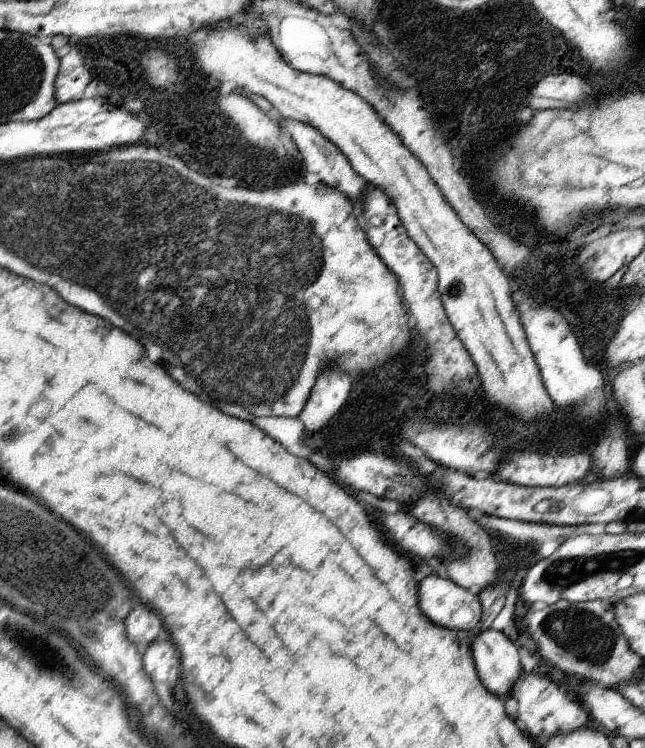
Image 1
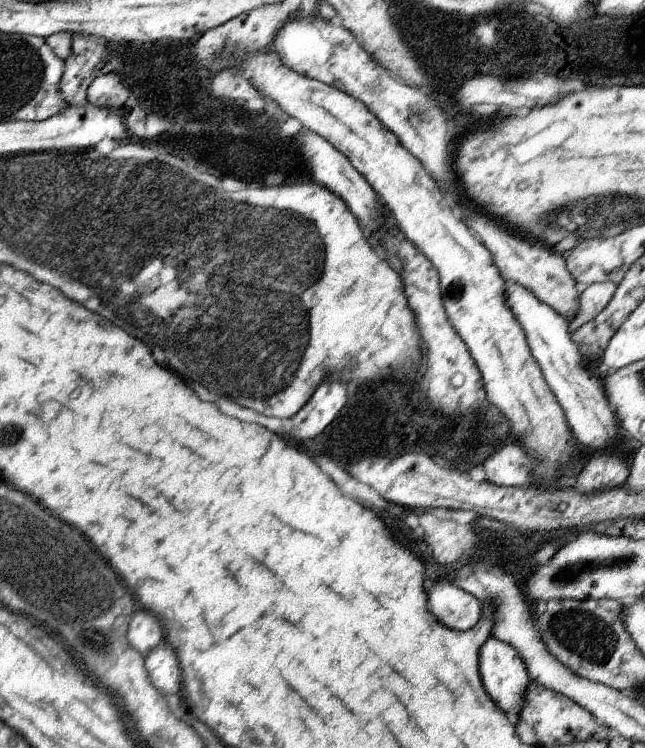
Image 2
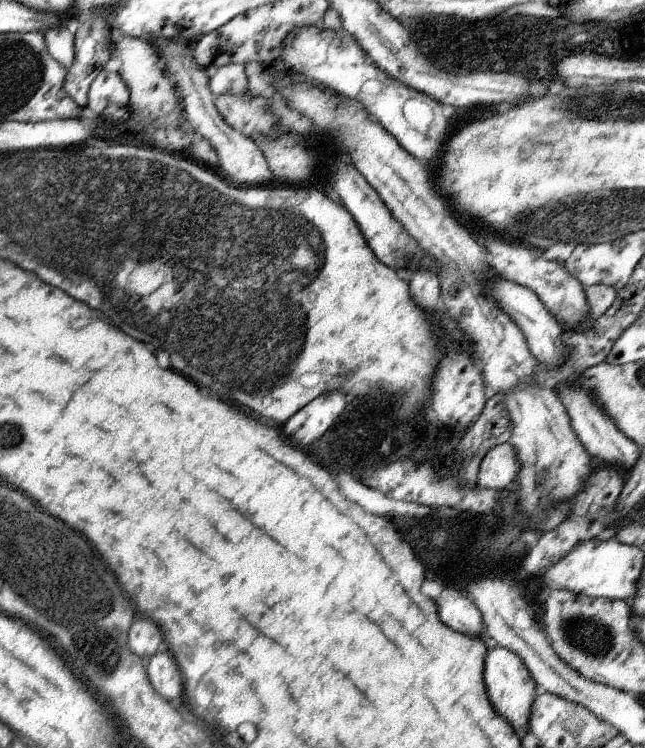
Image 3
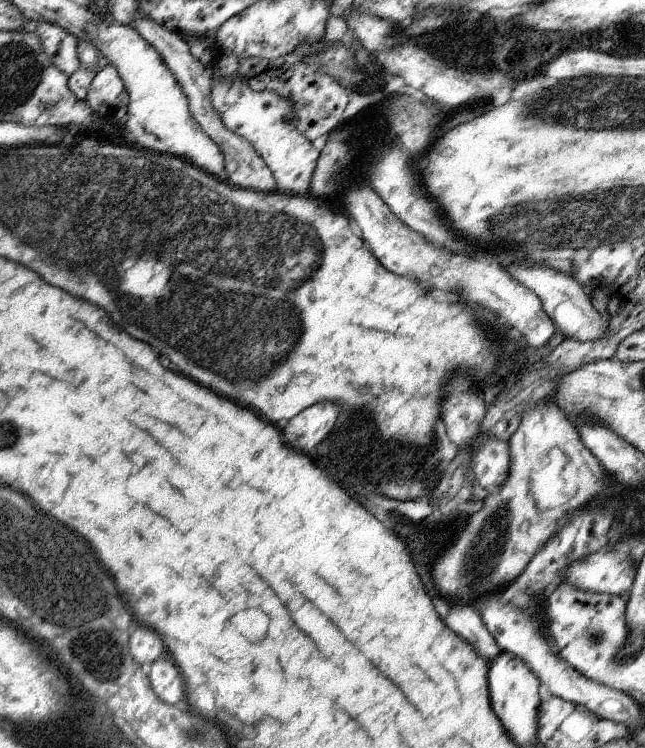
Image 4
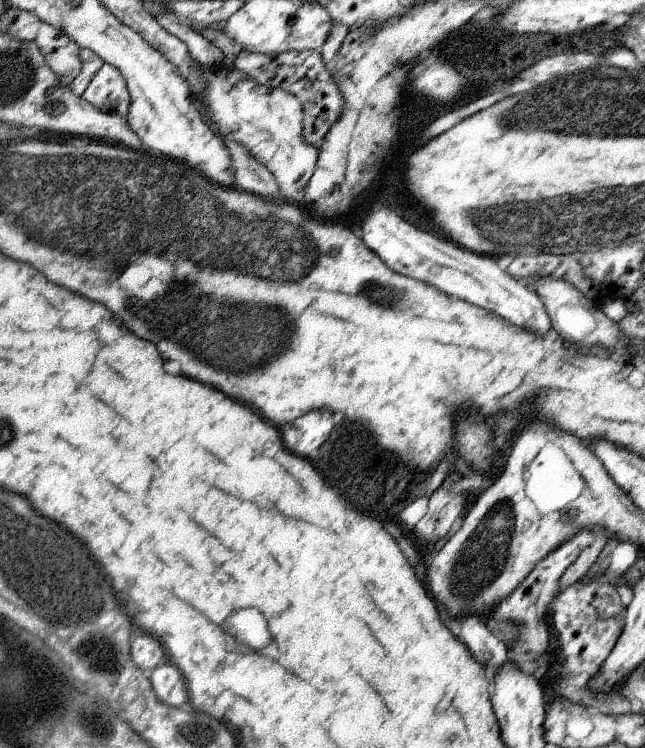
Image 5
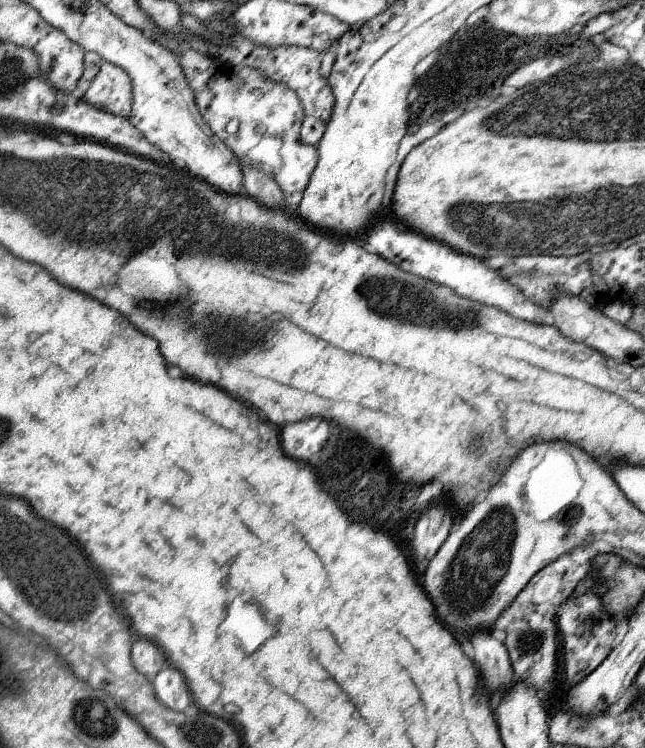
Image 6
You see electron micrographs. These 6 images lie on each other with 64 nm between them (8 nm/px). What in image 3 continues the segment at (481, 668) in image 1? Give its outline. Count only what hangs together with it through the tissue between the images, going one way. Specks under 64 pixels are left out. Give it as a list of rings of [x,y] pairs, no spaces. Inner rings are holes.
[[[489,643],[489,646],[488,654],[486,654],[488,662],[484,662],[484,676],[486,676],[484,680],[486,680],[486,690],[492,700],[492,706],[502,718],[506,718],[510,722],[512,728],[516,728],[516,730],[520,728],[520,730],[528,732],[531,708],[539,694],[537,682],[532,678],[524,661],[517,654],[492,643]]]

